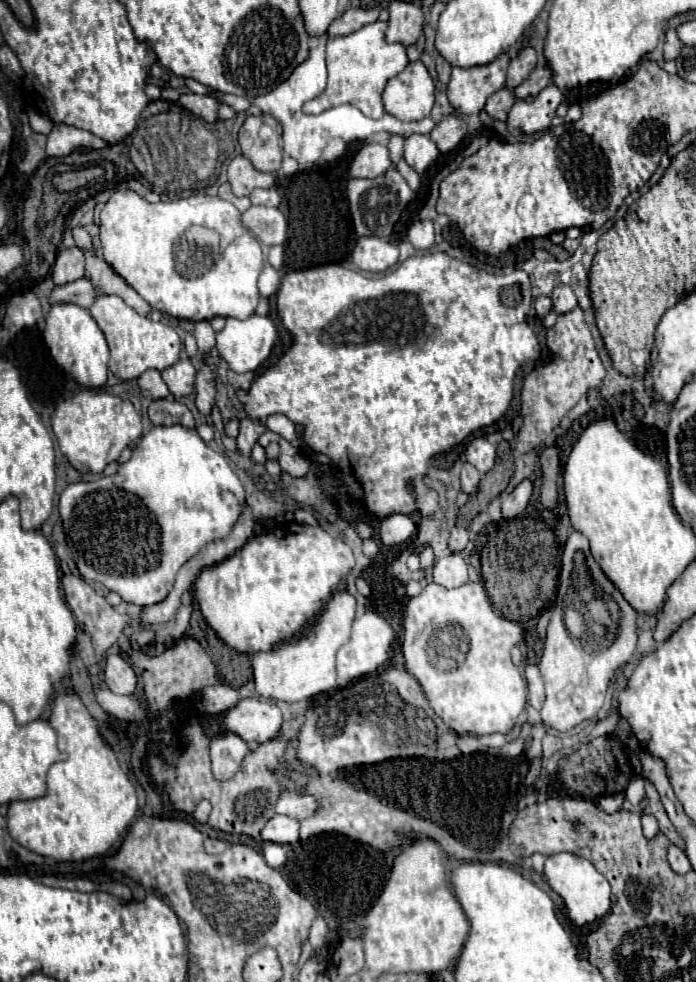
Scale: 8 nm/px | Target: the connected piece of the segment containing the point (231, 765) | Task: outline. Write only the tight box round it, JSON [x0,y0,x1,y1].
[210,732,250,780]

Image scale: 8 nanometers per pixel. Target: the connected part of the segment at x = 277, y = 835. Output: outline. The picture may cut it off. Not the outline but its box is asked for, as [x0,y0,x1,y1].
[260,816,298,844]

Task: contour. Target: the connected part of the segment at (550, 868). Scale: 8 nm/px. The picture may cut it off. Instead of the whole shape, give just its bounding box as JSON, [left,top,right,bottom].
[544,852,610,926]

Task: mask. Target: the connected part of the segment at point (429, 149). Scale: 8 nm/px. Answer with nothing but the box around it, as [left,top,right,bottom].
[404,134,438,174]

